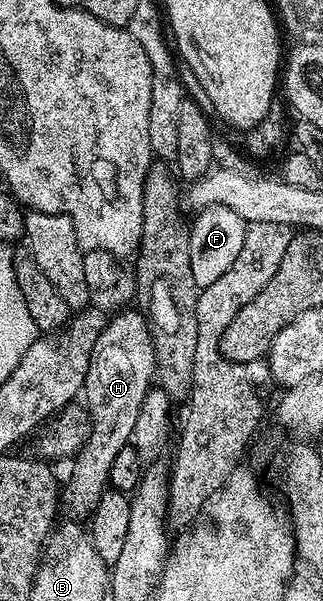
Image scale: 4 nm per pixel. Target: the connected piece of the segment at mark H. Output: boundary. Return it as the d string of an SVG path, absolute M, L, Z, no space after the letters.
M129 310L116 312L100 331L96 345L92 349L88 373L82 387L81 397L89 414L89 432L86 443L79 448L79 452L70 462L71 478L62 486L61 501L73 516L83 519L90 518L97 507L97 499L101 499L101 495L109 488L109 467L113 467L113 459L117 459L121 447L130 445L130 436L133 434L133 427L136 426L137 415L140 414L141 405L145 403L146 393L156 380L154 345L147 321L138 310Z

